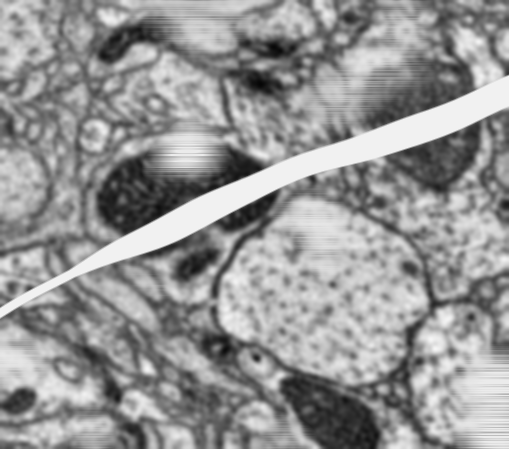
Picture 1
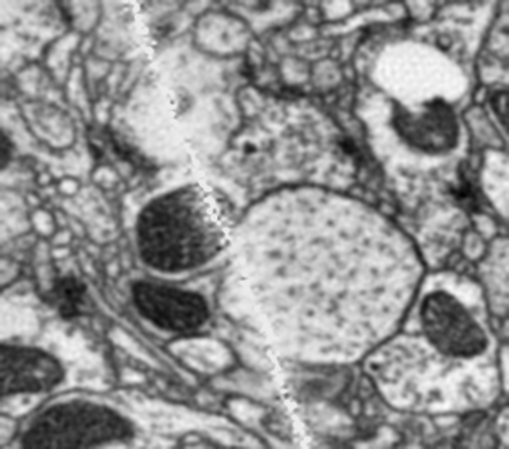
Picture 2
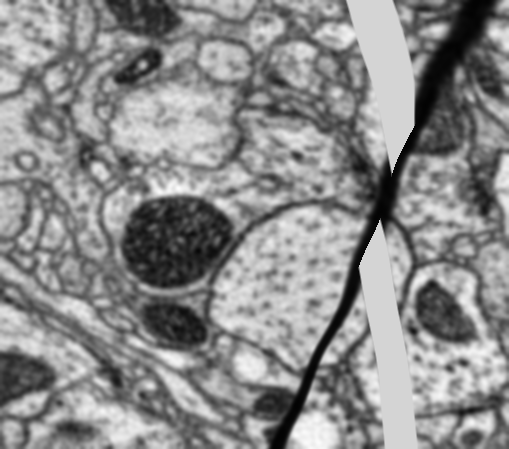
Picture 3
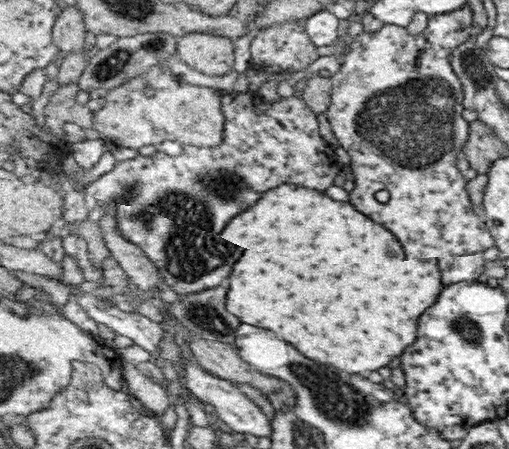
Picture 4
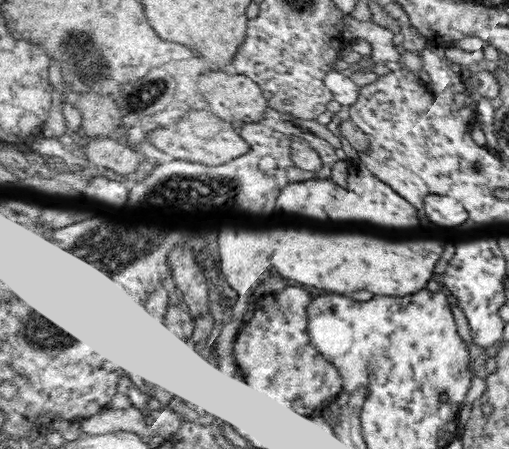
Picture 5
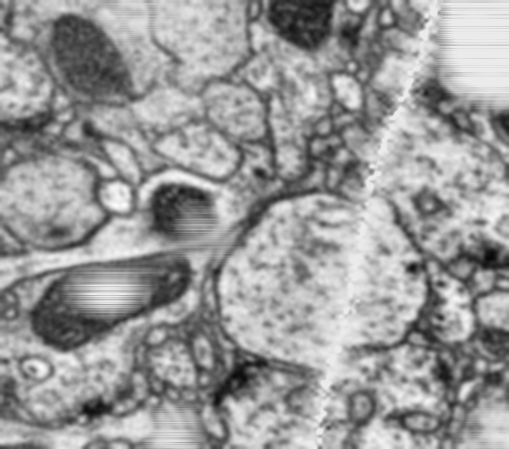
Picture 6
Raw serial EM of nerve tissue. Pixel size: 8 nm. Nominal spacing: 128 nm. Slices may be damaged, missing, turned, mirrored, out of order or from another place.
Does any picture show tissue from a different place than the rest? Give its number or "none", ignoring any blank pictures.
none

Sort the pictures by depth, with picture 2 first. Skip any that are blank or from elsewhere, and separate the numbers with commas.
2, 3, 4, 1, 5, 6

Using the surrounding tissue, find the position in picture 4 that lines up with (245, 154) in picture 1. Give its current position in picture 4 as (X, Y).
(235, 165)

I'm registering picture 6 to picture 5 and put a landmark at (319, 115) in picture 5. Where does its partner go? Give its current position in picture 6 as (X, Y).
(316, 120)

